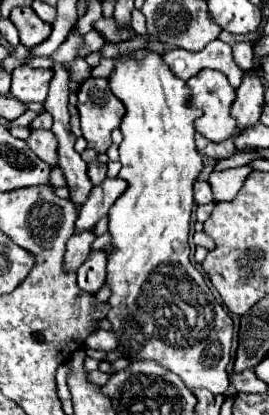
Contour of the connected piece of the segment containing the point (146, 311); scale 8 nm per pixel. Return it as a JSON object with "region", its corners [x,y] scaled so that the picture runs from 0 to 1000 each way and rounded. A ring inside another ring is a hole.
{"region":[[[487,120],[442,125],[428,135],[428,164],[405,178],[405,212],[465,255],[450,294],[457,342],[442,347],[457,405],[442,429],[480,439],[480,453],[405,506],[405,564],[435,602],[398,617],[398,680],[420,704],[405,718],[413,747],[398,771],[420,781],[420,805],[442,819],[435,843],[487,867],[576,867],[651,896],[703,940],[770,935],[799,949],[829,949],[851,930],[844,877],[859,863],[866,771],[799,723],[740,651],[703,631],[695,588],[717,506],[717,443],[755,410],[755,381],[725,352],[725,289],[755,270],[703,255],[710,222],[695,202],[628,169],[606,135],[584,125],[546,130],[532,145],[502,145]],[[688,723],[725,723],[725,737],[703,737]]]}

